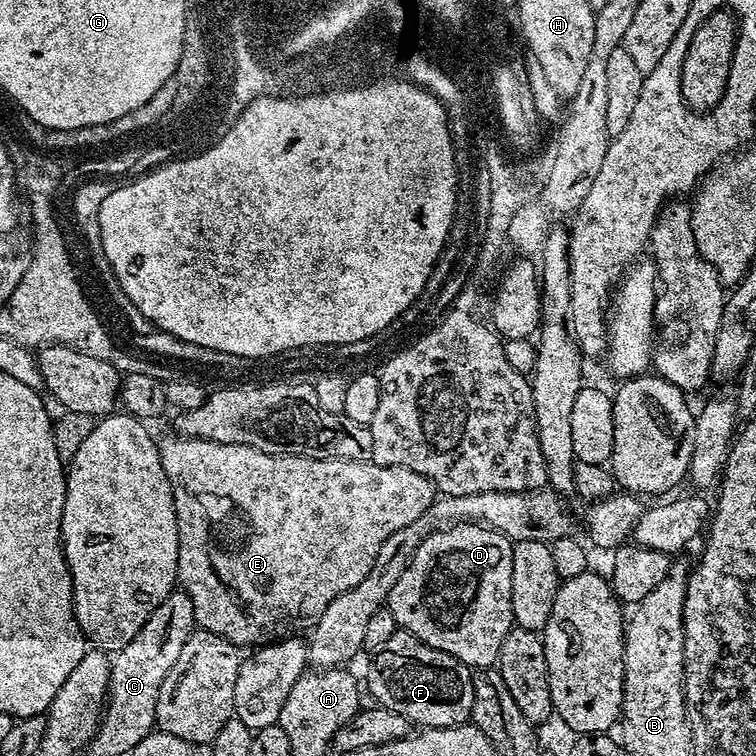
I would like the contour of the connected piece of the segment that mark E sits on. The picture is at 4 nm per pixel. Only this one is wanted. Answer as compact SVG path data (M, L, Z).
M173 434L159 441L162 470L166 470L166 478L172 487L174 510L178 522L178 570L176 579L182 591L191 598L194 604L194 618L203 631L225 636L230 643L237 646L252 644L263 646L281 638L300 634L300 631L311 629L316 625L326 606L333 602L338 594L350 590L362 582L382 544L396 530L409 526L416 518L431 506L434 501L432 484L422 474L414 474L414 470L378 466L366 460L319 460L309 456L275 456L262 450L254 450L241 444L223 444L213 440L203 440L200 436Z

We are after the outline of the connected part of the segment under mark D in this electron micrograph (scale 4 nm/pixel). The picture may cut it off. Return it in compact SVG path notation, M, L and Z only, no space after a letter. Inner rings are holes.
M459 523L434 531L414 550L398 582L390 590L386 606L403 631L462 661L467 668L490 669L497 663L503 639L514 626L510 578L514 567L513 541L483 523Z

